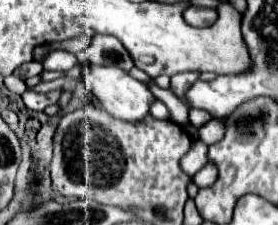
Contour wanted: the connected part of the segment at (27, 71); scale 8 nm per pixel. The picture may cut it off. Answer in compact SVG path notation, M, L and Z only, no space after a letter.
M32 60L26 64L24 64L20 68L20 74L21 78L23 80L26 80L27 78L39 75L43 70L43 65L40 62L36 62L35 60Z

